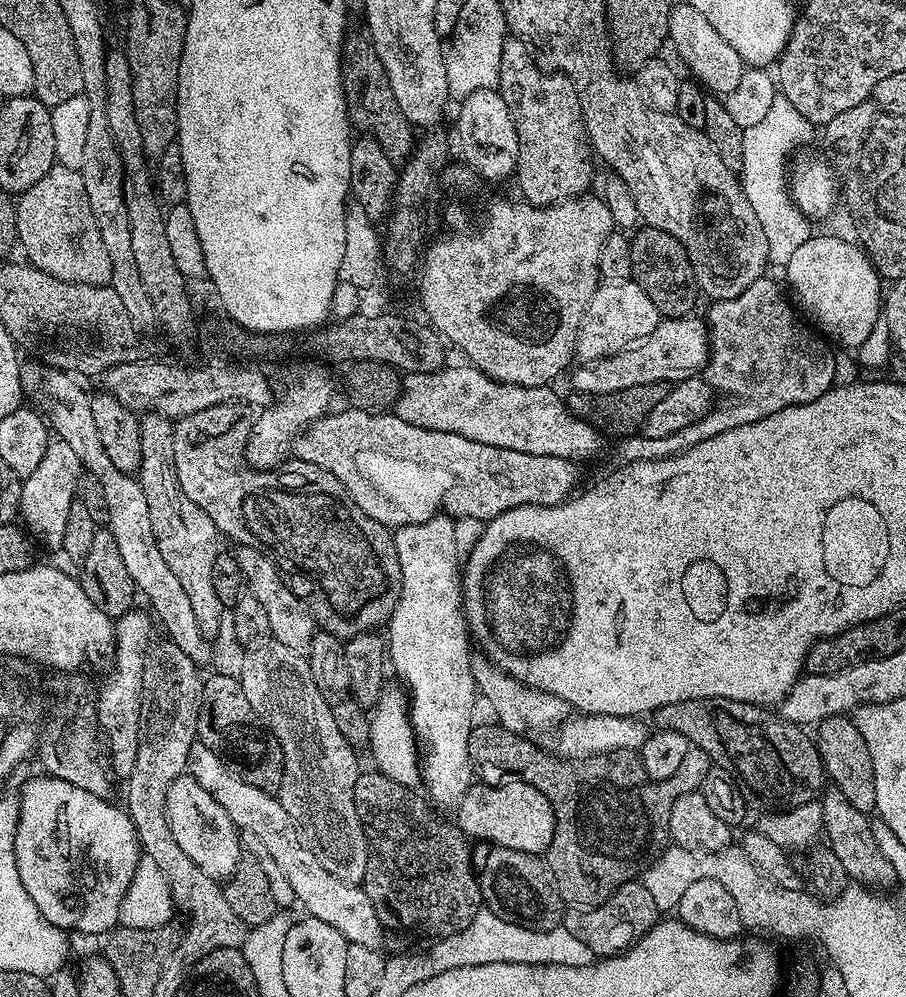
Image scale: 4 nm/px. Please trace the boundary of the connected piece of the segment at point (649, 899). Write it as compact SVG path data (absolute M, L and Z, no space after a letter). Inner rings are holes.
M639 879L618 886L618 890L606 902L588 906L581 910L572 906L562 918L566 930L570 930L575 938L584 942L593 951L596 958L618 956L637 944L644 935L658 923L658 913L654 906L654 897L650 890Z

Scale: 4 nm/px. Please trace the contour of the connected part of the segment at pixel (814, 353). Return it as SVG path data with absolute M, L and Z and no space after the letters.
M765 274L757 278L754 282L750 282L750 286L746 290L742 290L742 294L738 294L734 298L726 298L725 300L714 300L711 301L707 306L708 308L708 316L706 315L706 323L708 325L708 328L714 328L714 332L708 332L708 334L714 334L714 338L716 338L715 342L713 342L710 345L710 355L708 357L708 363L706 367L703 369L702 376L703 379L708 381L708 385L712 388L713 393L719 394L720 392L722 395L724 395L724 401L717 403L715 406L713 406L712 409L710 409L707 414L705 414L704 417L700 420L696 420L694 422L694 426L686 426L686 430L678 430L678 434L670 434L666 438L646 438L643 434L633 434L631 436L621 436L619 439L615 441L616 444L616 456L617 461L619 461L620 464L633 464L634 462L650 462L651 460L657 460L658 458L666 458L667 456L676 456L679 452L685 452L690 448L690 446L698 446L698 442L702 442L706 438L714 438L714 434L722 434L722 430L734 430L734 426L746 426L746 422L758 422L758 418L766 418L770 414L778 414L778 410L786 410L786 406L794 406L794 405L804 405L806 402L812 402L815 400L815 398L820 398L822 394L826 393L831 389L834 385L836 380L834 380L836 376L836 358L831 350L830 347L832 347L815 329L812 329L810 326L809 328L796 316L793 308L787 304L786 301L784 301L784 292L782 289L779 288L778 285L775 284L774 281L770 278L771 275Z

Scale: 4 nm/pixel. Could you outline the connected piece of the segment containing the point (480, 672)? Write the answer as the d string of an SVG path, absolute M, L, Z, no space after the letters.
M482 652L473 655L471 674L474 675L479 695L483 701L485 698L494 712L495 721L516 735L530 734L531 731L553 733L571 715L572 709L564 699L550 695L548 692L537 692L500 669L494 669L492 660Z

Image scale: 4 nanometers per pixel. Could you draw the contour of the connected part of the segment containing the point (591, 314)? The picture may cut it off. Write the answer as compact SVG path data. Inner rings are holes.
M609 280L601 283L588 303L580 323L576 356L587 362L625 351L629 346L645 340L659 326L661 319L654 302L650 302L646 290L642 290L642 286L638 286L635 280Z

